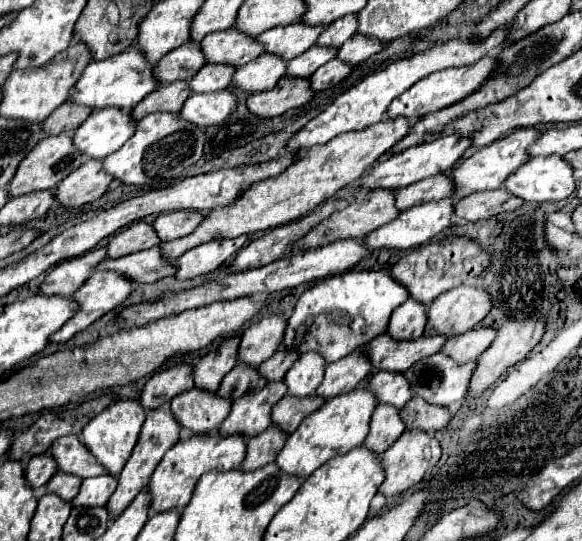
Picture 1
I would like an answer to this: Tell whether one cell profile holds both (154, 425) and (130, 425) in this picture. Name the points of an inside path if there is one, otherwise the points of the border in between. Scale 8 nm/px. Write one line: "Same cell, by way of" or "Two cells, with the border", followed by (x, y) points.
Two cells, with the border (118, 478), (137, 444), (143, 423), (147, 418), (147, 411)

